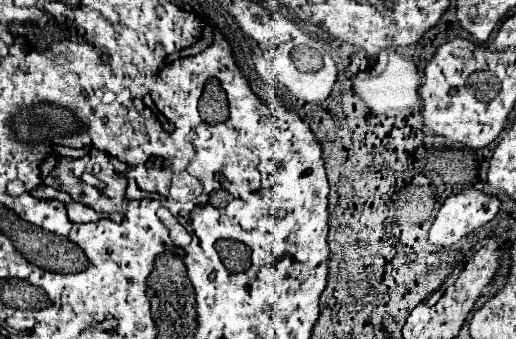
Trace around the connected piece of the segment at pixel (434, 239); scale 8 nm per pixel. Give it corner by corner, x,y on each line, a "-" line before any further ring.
468,189
468,193
462,191
458,195
450,195
442,203
438,217
430,229
430,243
438,247
454,245
474,229
492,221
498,209
500,199
478,189

